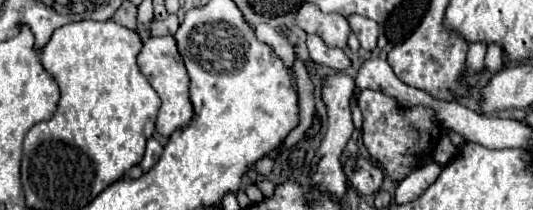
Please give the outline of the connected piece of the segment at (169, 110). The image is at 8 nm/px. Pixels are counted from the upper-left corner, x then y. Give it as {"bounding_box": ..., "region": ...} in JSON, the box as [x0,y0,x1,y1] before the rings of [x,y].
{"bounding_box":[138,34,192,136],"region":[[[168,34],[168,36],[150,38],[138,54],[138,66],[162,100],[162,106],[160,106],[160,112],[156,118],[156,130],[162,136],[170,136],[176,128],[186,126],[192,118],[192,106],[190,106],[190,98],[188,98],[190,78],[188,78],[186,66],[182,62],[182,56],[178,52],[178,44],[176,44],[174,36]]]}

